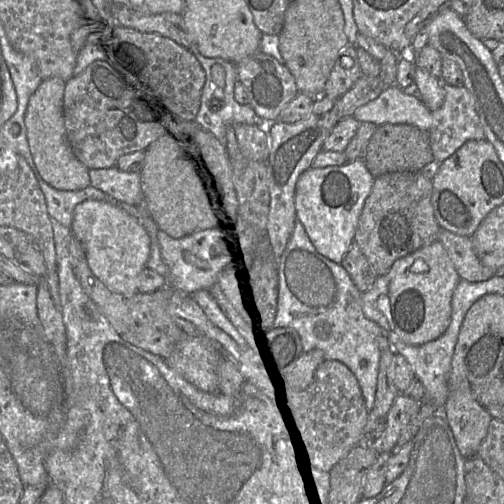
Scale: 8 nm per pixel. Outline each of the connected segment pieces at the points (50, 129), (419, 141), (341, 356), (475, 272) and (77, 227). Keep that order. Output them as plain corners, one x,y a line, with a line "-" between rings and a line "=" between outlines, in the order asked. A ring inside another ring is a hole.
59,78
41,81
29,98
24,124
29,149
41,178
53,189
63,192
80,191
89,186
88,171
76,159
68,143
63,118
65,82
=
382,124
366,145
362,159
375,177
391,172
420,172
434,160
428,131
410,124
=
298,219
284,252
277,259
277,273
278,294
271,327
292,327
300,337
303,352
319,349
323,352
324,359
339,360
345,363
358,379
368,411
372,410
376,401
381,357
377,337
383,333
383,329
376,322
364,315
362,309
362,292
356,287
341,263
329,260
315,249
=
441,228
438,240
445,247
460,279
482,282
495,275
480,262
471,237
460,236
=
85,200
75,207
70,230
83,247
92,273
108,290
126,298
138,293
138,276
144,270
150,255
151,239
136,217
124,210
120,203

